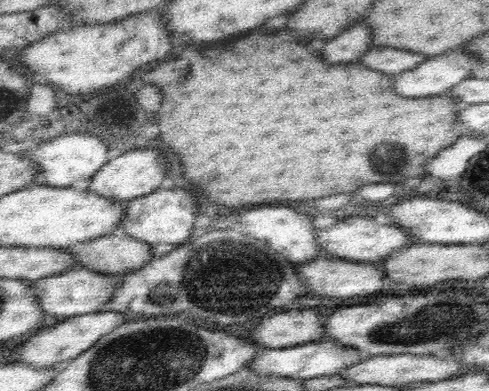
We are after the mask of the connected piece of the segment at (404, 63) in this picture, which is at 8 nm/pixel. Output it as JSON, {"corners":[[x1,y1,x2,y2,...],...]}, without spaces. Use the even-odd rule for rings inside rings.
{"corners":[[374,48,360,60,364,66,372,70,386,72,386,74,400,74,406,72,408,68,416,68,416,64,422,64,426,56,406,52,406,50,396,50,396,48]]}

